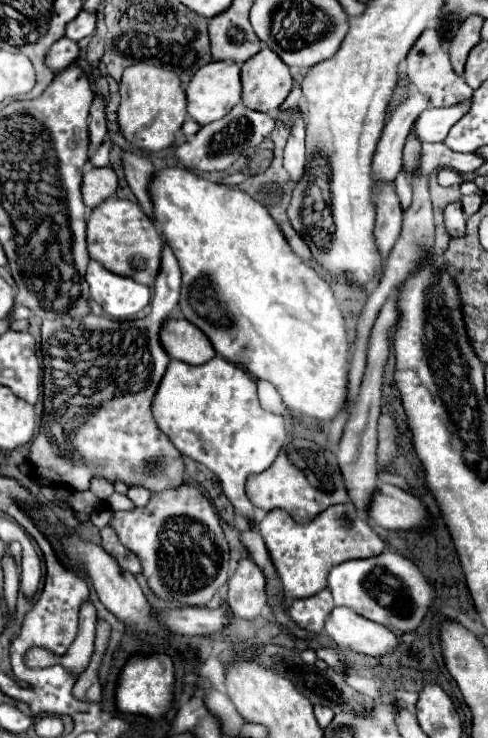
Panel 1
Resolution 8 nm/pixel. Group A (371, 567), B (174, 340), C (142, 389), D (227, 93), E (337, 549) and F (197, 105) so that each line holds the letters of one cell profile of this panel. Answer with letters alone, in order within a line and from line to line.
A
B
C
D F
E

